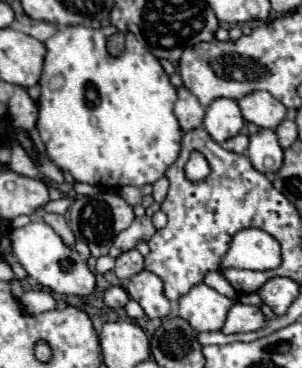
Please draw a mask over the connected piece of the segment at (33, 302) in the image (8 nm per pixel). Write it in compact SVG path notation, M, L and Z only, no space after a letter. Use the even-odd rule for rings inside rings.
M41 289L41 291L25 291L19 301L21 301L23 309L27 309L27 313L51 311L51 309L55 309L55 305L57 305L53 293L47 291L47 289Z

